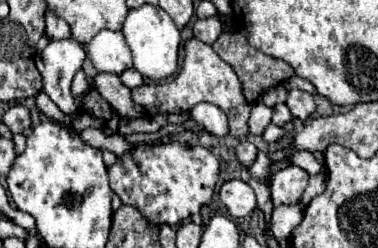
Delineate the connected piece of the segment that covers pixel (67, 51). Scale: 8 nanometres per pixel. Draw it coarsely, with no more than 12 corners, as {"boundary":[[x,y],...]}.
{"boundary":[[52,40],[36,56],[44,92],[66,114],[84,64],[76,40]]}

